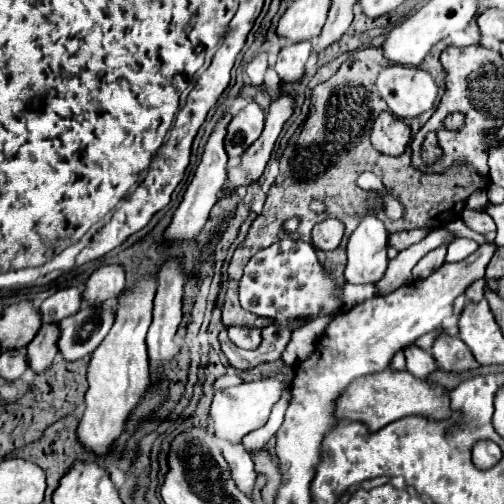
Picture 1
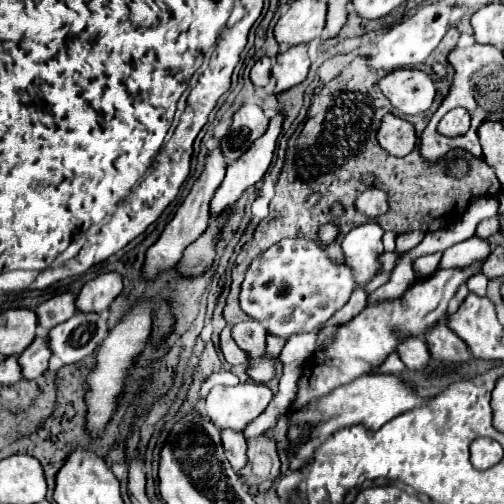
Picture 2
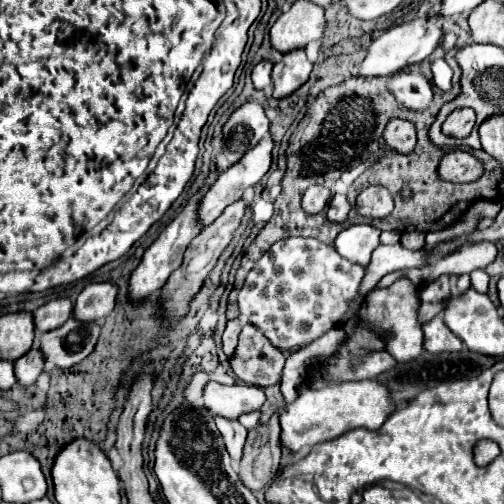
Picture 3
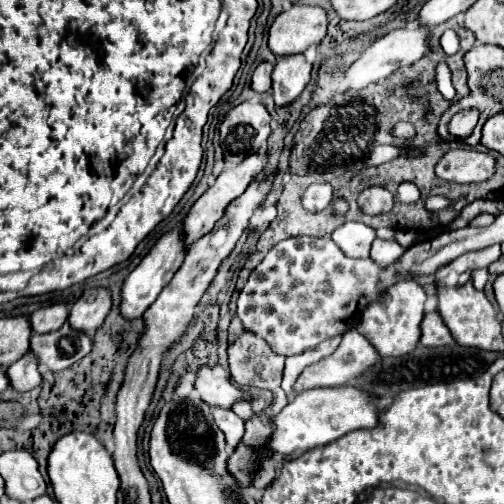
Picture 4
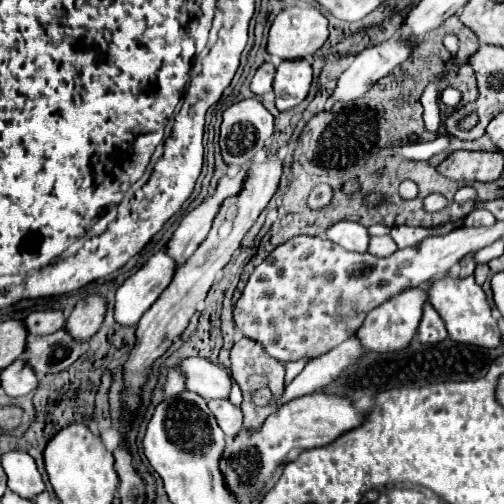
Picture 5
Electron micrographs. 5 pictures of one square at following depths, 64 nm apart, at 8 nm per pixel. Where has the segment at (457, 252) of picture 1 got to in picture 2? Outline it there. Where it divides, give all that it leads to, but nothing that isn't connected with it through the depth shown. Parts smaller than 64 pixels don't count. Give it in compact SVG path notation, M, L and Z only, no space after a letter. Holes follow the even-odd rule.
M472 236L472 238L464 240L464 242L458 242L458 244L450 246L444 252L444 258L450 260L450 264L454 260L456 268L464 268L464 264L470 266L472 260L476 262L478 258L488 258L490 252L492 252L492 246L486 240L482 240L478 236Z

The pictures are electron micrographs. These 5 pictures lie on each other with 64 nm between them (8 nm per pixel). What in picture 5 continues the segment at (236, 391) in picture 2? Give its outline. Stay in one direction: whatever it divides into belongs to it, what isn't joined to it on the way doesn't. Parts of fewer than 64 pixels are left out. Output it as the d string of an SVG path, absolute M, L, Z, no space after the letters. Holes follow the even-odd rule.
M186 358L180 370L186 376L188 390L200 394L204 400L228 400L230 376L222 366L204 358Z

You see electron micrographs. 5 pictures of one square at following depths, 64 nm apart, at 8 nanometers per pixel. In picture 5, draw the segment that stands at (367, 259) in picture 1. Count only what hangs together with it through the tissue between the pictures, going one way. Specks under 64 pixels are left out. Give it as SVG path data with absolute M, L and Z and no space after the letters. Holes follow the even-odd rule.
M346 220L330 226L326 236L350 252L366 252L370 242L370 232L366 226L356 222L346 222Z

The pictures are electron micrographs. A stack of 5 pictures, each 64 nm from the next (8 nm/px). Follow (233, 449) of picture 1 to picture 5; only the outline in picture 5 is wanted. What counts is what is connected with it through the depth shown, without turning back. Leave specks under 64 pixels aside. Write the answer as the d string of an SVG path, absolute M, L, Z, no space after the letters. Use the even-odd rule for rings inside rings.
M210 400L208 406L216 416L218 426L224 430L226 438L234 440L236 434L242 430L242 412L234 408L228 400Z

